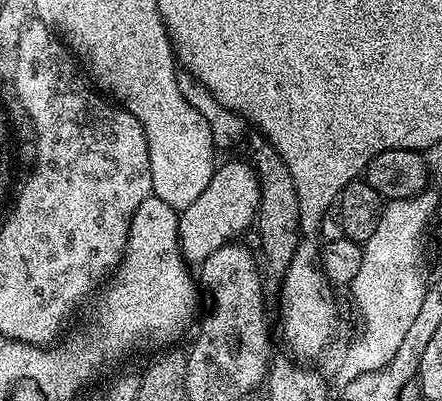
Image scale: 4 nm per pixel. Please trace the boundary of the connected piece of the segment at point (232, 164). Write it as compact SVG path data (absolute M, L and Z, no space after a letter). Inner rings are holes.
M228 160L217 167L210 178L210 186L178 218L178 247L189 265L199 266L222 247L237 239L244 230L255 225L261 202L260 180L251 163Z

